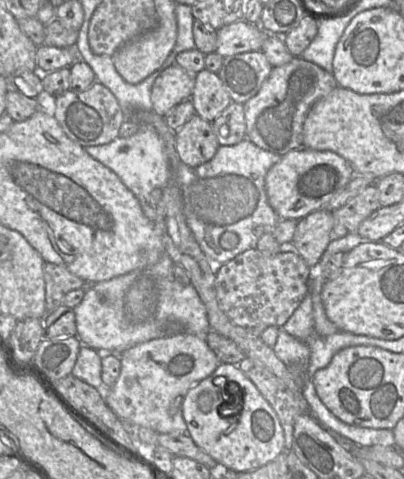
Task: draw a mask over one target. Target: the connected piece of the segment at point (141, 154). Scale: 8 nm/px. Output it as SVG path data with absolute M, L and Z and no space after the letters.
M139 123L139 130L132 136L119 136L108 144L88 146L84 149L90 156L108 167L121 179L139 200L145 216L154 222L157 205L150 202L150 193L155 188L164 189L166 187L171 179L171 170L165 152L165 144L156 129L150 124Z

